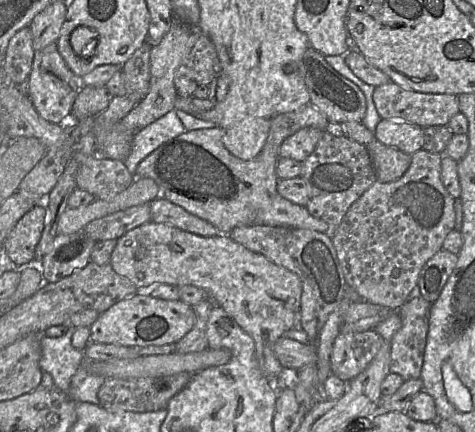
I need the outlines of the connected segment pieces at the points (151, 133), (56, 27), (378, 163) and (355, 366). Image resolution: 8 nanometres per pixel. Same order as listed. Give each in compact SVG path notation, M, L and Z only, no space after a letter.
M175 110L135 133L132 149L123 161L131 174L135 174L138 164L151 152L167 141L187 132Z
M57 1L47 6L34 17L29 27L35 52L56 44L66 13L67 3Z
M373 140L367 150L377 177L383 183L393 182L404 175L411 163L411 155Z
M375 329L358 333L340 332L333 342L330 353L331 372L345 382L351 381L368 367L384 342L383 337Z

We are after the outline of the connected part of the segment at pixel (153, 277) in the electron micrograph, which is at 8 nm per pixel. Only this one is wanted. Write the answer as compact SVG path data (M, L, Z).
M152 221L137 226L119 237L109 264L117 274L129 279L139 292L146 292L157 284L192 285L203 289L208 299L225 310L253 338L259 367L276 390L293 385L293 373L286 372L274 354L276 341L299 325L302 284L292 271L273 263L259 253L248 250L227 234L200 236L165 223Z

